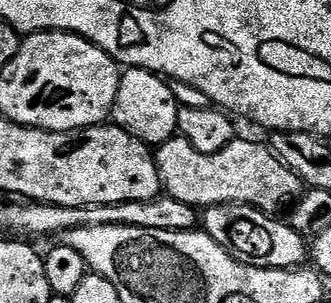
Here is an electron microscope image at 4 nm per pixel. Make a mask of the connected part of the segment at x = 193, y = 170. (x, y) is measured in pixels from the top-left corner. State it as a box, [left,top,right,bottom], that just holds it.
[154,138,306,214]

